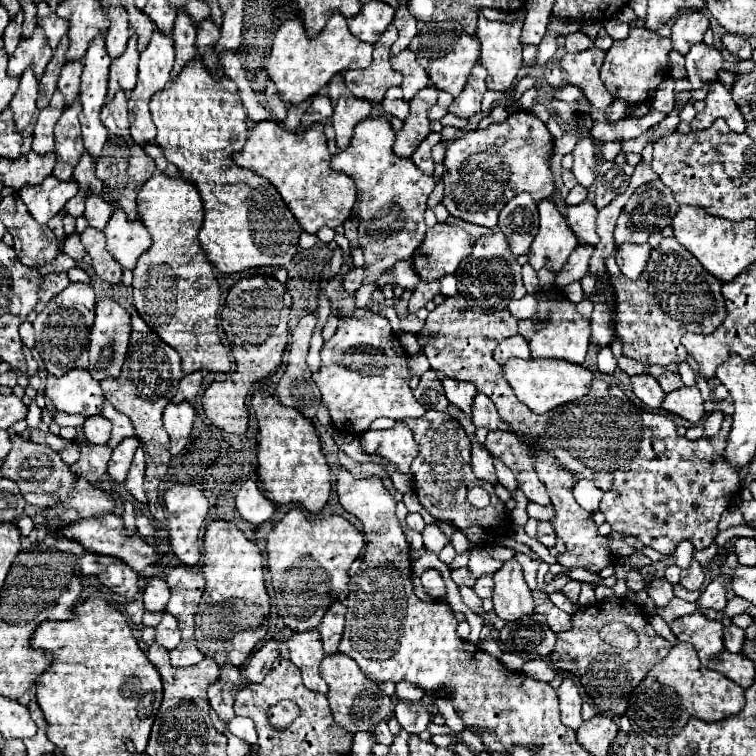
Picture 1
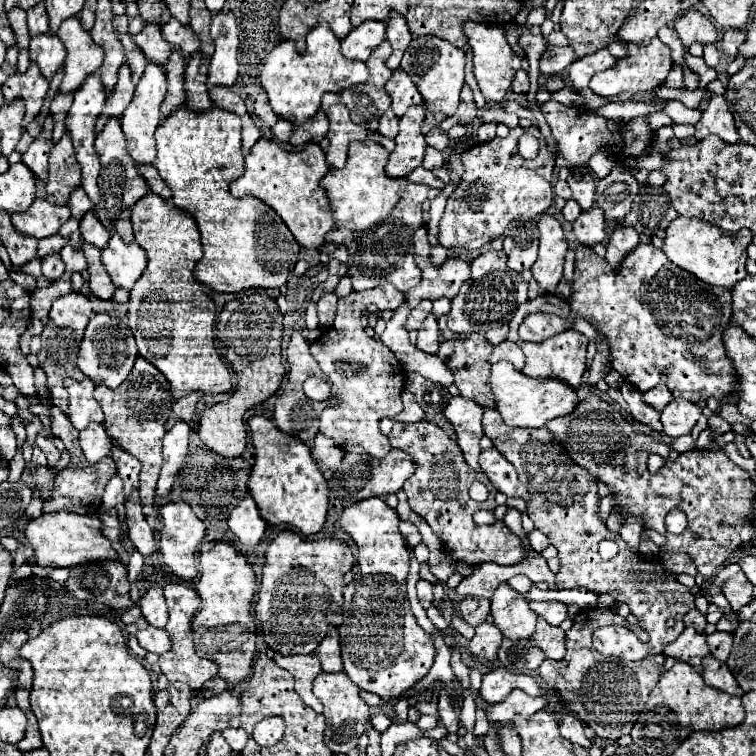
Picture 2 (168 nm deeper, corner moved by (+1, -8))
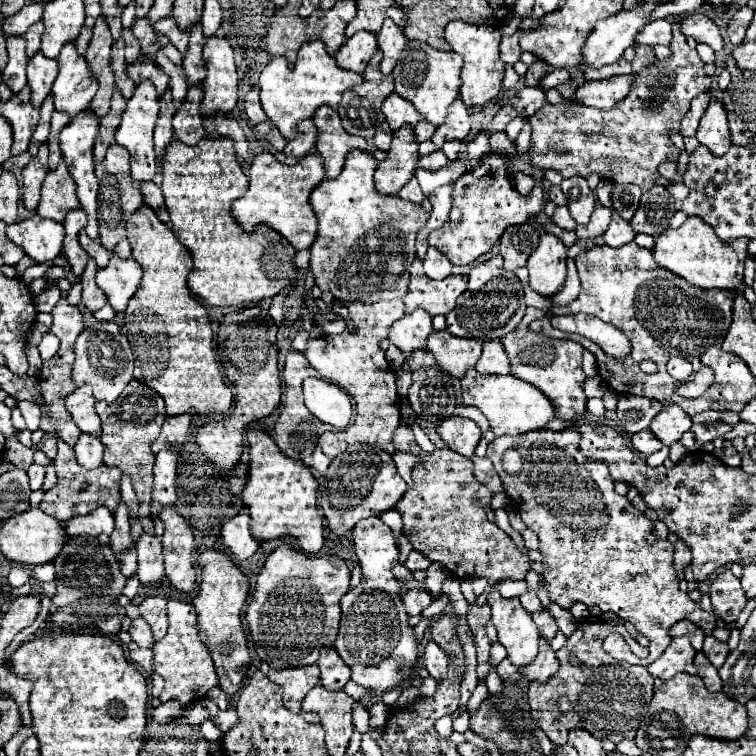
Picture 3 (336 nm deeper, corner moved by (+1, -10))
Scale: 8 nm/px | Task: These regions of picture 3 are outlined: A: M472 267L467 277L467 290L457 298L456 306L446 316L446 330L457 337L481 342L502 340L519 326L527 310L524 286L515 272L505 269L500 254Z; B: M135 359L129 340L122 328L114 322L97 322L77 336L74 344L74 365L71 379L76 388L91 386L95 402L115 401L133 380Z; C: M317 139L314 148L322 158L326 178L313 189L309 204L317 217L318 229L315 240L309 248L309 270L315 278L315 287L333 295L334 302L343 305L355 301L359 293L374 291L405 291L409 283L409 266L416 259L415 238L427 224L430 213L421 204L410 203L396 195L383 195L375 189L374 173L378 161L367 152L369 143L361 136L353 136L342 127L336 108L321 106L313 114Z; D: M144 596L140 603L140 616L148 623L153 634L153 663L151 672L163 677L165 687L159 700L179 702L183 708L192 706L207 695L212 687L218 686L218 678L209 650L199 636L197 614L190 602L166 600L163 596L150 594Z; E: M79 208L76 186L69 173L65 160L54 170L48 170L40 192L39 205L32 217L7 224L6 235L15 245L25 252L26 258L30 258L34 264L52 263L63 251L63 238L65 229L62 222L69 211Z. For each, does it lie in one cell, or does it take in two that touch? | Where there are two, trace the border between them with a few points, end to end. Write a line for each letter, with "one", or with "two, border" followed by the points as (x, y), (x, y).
A: one
B: one
C: two, border (366, 152), (364, 150), (352, 150), (344, 158), (339, 174), (332, 178), (326, 178)
D: two, border (167, 600), (165, 603), (167, 629), (164, 635), (154, 642)
E: two, border (36, 212), (41, 216), (61, 223)

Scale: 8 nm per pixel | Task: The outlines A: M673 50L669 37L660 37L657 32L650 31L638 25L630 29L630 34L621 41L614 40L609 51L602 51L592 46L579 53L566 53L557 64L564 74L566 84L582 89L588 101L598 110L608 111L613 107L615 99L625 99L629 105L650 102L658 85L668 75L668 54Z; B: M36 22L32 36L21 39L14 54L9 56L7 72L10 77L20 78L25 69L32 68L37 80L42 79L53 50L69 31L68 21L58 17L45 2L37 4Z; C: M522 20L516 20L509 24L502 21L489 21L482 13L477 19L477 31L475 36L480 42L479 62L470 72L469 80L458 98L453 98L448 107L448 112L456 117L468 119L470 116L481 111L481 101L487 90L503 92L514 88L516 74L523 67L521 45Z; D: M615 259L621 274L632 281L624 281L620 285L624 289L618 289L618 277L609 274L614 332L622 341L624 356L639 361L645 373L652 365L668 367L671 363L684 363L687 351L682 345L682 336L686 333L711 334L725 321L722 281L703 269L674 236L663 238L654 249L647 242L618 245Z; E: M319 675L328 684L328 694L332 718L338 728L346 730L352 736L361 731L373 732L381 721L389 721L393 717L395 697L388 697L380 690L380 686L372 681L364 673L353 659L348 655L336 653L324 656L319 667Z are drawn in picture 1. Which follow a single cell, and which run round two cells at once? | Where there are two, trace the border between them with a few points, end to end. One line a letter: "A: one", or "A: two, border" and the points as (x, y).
A: two, border (606, 52), (598, 76), (606, 89), (615, 98)
B: two, border (37, 27), (42, 30), (47, 43), (53, 49)
C: two, border (477, 63), (486, 72), (484, 83), (487, 89)
D: two, border (651, 248), (641, 273), (636, 279), (632, 280)
E: one

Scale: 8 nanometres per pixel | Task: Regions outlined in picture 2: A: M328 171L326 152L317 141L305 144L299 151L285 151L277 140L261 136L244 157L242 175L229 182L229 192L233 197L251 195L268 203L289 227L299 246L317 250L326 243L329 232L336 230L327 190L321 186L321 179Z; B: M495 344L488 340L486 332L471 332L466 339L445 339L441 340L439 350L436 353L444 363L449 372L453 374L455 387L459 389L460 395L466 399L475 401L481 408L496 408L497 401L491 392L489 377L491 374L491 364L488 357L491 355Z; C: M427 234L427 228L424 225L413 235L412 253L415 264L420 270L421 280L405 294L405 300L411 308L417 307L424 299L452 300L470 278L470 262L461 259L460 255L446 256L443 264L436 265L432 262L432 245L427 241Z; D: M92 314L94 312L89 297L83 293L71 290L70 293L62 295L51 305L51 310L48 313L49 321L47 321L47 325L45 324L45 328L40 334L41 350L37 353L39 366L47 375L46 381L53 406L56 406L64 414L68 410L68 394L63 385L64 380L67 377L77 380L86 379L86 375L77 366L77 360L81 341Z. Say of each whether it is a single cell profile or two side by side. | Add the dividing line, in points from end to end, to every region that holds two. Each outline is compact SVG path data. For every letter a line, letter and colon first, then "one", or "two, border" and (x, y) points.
A: one
B: one
C: one
D: one

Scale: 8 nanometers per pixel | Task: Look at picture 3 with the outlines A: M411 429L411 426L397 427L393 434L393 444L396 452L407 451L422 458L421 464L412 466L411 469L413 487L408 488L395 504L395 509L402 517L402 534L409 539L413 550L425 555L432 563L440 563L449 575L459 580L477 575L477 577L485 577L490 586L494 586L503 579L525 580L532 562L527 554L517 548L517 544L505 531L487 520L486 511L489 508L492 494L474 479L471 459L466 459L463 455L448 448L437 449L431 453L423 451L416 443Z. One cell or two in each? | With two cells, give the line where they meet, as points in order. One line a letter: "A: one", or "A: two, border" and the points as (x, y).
A: one

